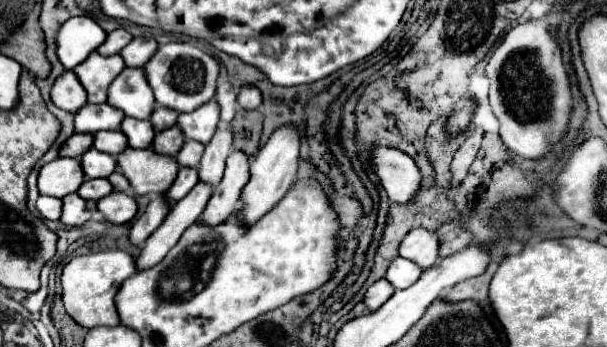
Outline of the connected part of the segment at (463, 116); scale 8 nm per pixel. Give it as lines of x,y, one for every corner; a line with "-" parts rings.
460,99
454,105
452,113
448,115
448,119
444,123
444,133
448,139
454,139
454,137
460,137
466,133
468,125
472,123
476,107
478,107
478,103
474,99

